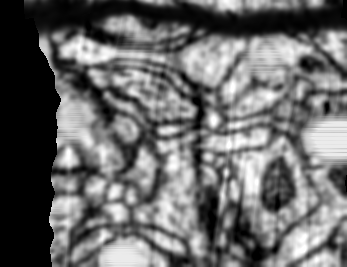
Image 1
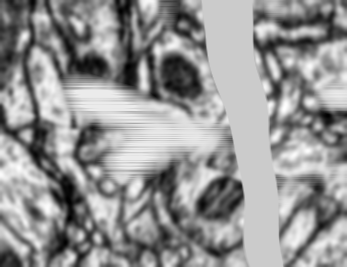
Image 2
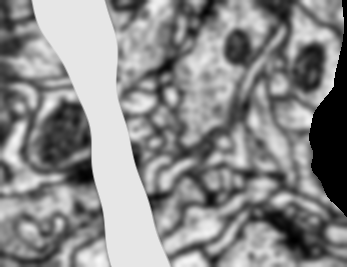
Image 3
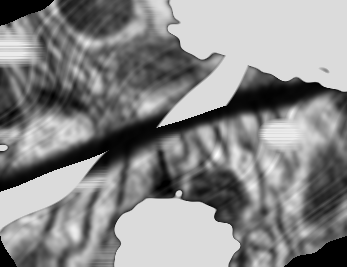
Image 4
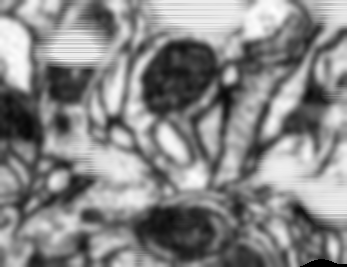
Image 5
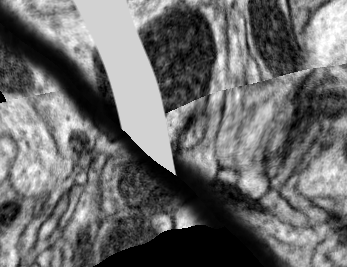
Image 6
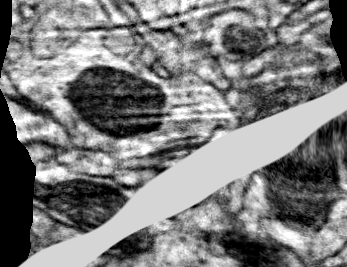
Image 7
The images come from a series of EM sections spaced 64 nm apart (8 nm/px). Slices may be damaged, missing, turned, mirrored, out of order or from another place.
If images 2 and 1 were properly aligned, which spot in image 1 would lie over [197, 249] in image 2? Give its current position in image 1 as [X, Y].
[312, 180]

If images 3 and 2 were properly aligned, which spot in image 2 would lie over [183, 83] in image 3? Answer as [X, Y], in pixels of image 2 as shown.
[292, 133]

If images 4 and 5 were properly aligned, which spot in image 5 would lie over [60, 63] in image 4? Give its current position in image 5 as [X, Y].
[290, 241]

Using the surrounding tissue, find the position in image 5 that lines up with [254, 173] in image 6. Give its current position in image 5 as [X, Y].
[58, 166]

